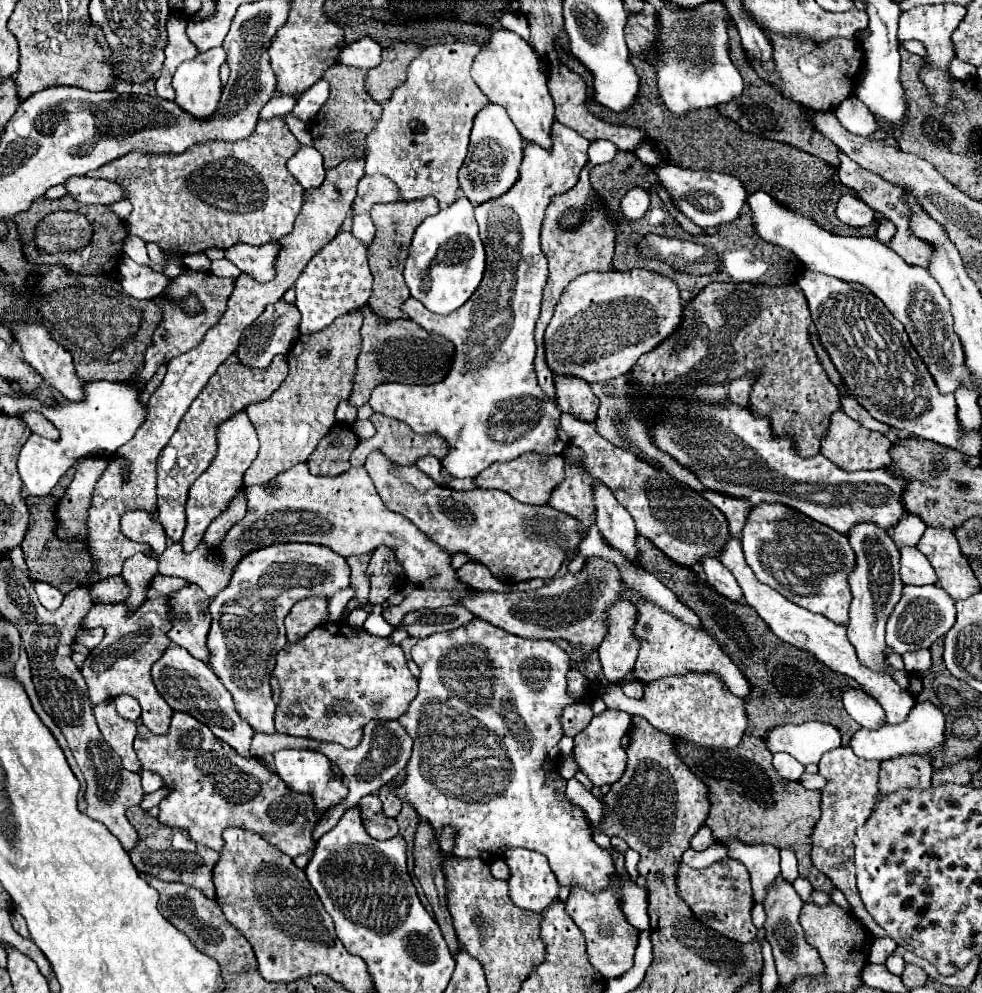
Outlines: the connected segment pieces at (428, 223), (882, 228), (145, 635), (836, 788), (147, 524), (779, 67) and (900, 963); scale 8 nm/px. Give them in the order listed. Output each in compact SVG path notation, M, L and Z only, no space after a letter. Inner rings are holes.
M462 196L450 208L426 218L416 228L404 266L404 282L410 288L412 298L420 300L430 312L450 314L474 294L484 276L484 268L486 252L478 236L474 206Z
M882 218L882 220L880 220L880 226L878 226L878 232L876 232L878 240L880 240L880 242L888 242L894 234L896 234L896 226L894 226L890 220Z
M168 596L162 598L146 598L138 610L130 612L126 602L118 604L94 604L82 620L83 629L102 627L106 630L104 640L88 654L82 676L88 684L90 702L96 706L108 698L116 698L120 694L134 696L142 706L142 724L154 734L166 734L170 728L170 718L174 710L166 704L166 700L158 694L150 668L170 646L168 630L172 628L172 604Z
M836 748L828 754L824 754L818 762L818 772L826 778L826 786L820 790L822 794L822 816L814 828L812 834L812 862L814 866L826 874L836 888L840 888L850 902L854 914L866 924L866 928L876 936L884 938L886 930L880 928L874 918L866 912L858 888L856 888L856 868L852 862L852 838L858 822L866 822L868 814L872 814L872 808L878 798L878 762L876 760L864 760L854 754L850 748Z
M130 510L120 520L122 534L128 540L142 540L148 542L156 555L162 554L167 547L167 536L162 524L148 514L146 510Z
M764 30L772 44L772 60L774 60L774 72L764 70L756 58L752 58L750 52L744 50L744 56L752 70L770 86L774 86L782 98L792 100L804 108L810 110L832 110L836 108L846 96L852 92L852 86L846 90L846 76L852 76L852 82L856 82L858 74L862 72L862 48L858 40L846 40L846 38L830 38L828 42L812 42L804 40L796 34L782 36L770 30Z
M890 954L888 960L886 960L886 968L888 968L888 972L900 976L902 970L904 970L904 960L898 954Z

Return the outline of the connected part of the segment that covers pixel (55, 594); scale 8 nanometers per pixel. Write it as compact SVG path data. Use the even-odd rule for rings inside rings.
M30 580L30 584L34 586L34 590L36 590L36 594L38 594L38 600L40 600L48 610L56 610L56 608L62 604L64 596L62 596L60 590L56 590L56 588L48 586L48 584L42 584L42 582L34 582L34 580Z

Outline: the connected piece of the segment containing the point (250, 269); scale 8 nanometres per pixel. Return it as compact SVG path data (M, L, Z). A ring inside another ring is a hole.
M276 240L268 242L264 246L236 244L226 252L226 260L230 260L244 274L256 278L256 282L270 282L274 254L278 254L278 252L280 252L280 242L276 242Z

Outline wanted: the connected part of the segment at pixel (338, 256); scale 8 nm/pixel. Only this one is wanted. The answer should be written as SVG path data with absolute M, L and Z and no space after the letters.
M340 232L338 238L334 238L328 246L324 246L324 250L320 250L320 254L316 254L316 258L312 258L294 288L296 308L302 314L300 334L318 332L332 324L338 316L366 306L372 292L372 274L366 260L366 246L350 232Z

